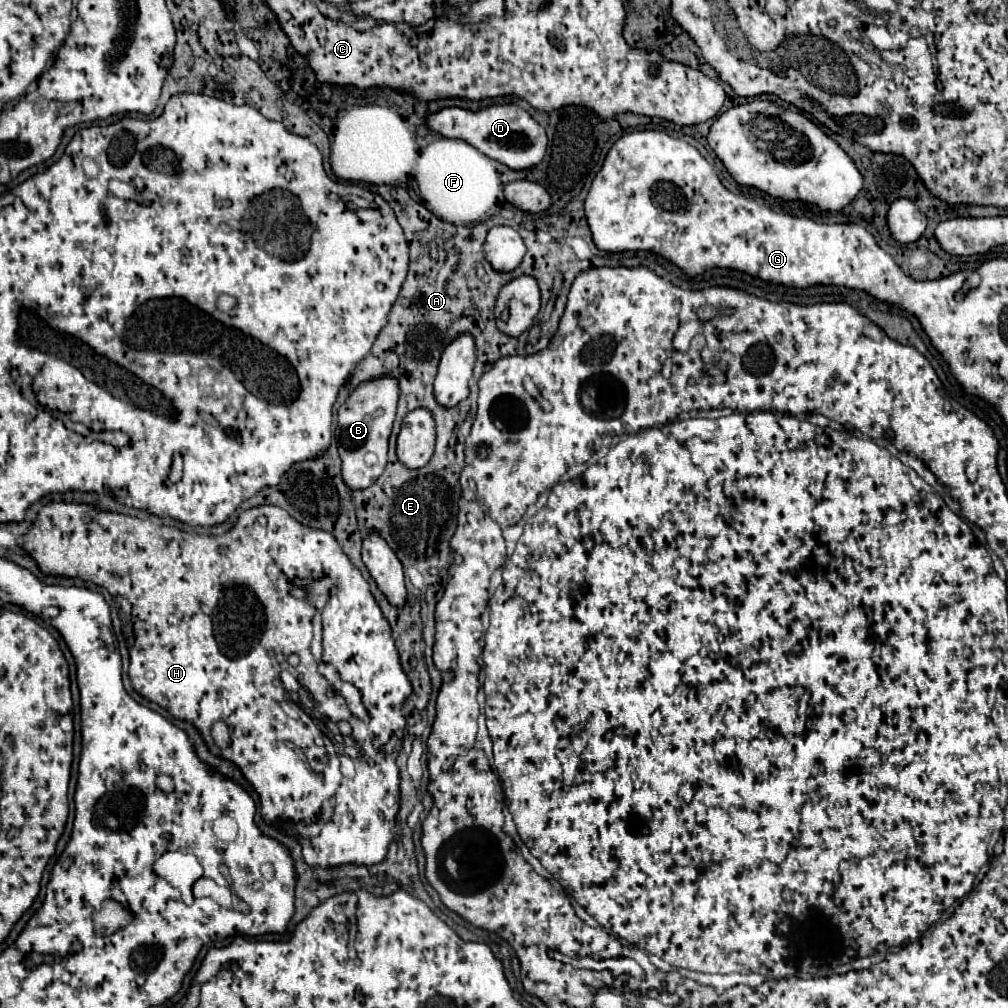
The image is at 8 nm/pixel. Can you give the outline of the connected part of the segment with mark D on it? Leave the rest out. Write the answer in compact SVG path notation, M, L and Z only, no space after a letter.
M491 105L477 113L465 111L459 107L449 107L439 113L429 115L429 127L445 137L465 139L473 147L477 147L487 157L507 165L509 169L531 169L539 165L545 157L547 135L545 129L521 107L517 105Z

